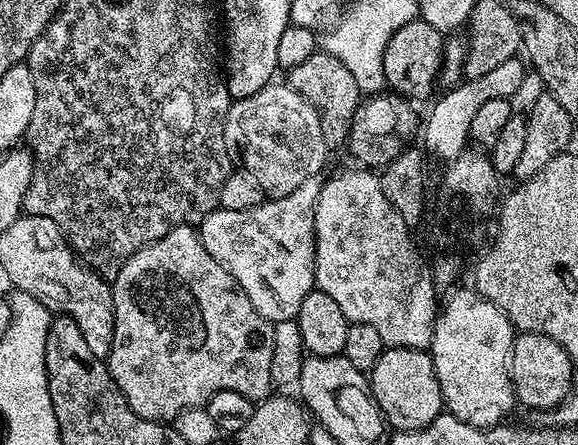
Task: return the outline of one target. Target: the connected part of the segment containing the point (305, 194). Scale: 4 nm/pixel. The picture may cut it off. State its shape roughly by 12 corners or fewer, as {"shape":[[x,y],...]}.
{"shape":[[320,177],[212,210],[203,248],[255,312],[296,319],[315,289]]}

